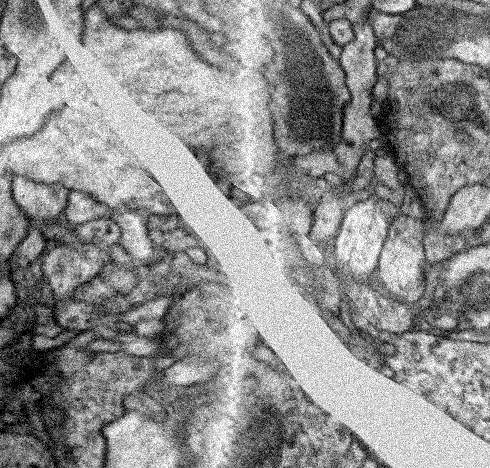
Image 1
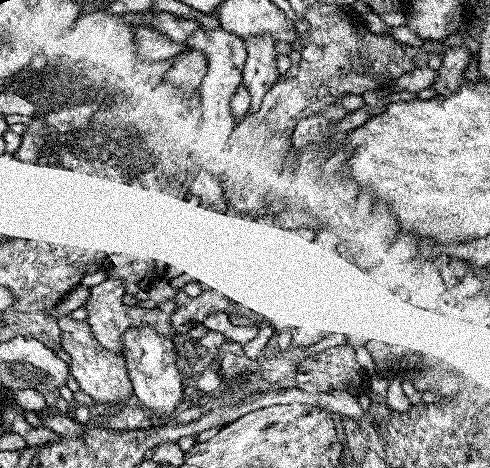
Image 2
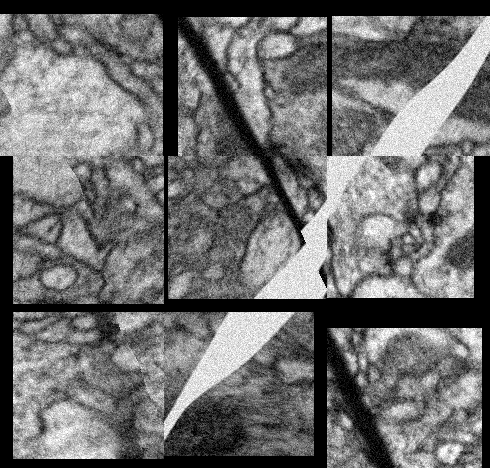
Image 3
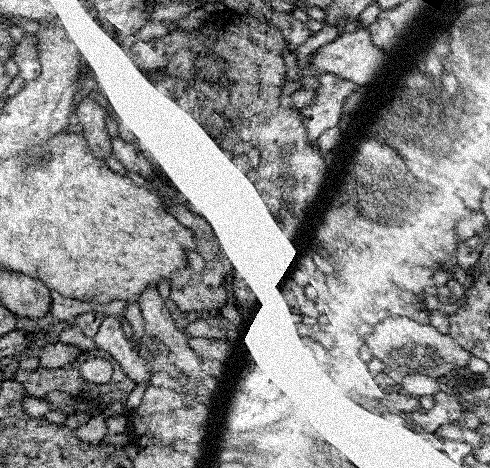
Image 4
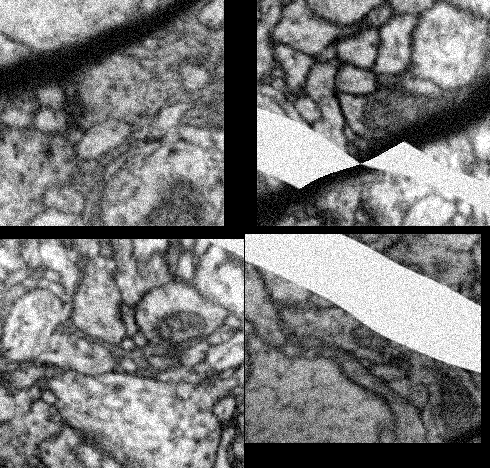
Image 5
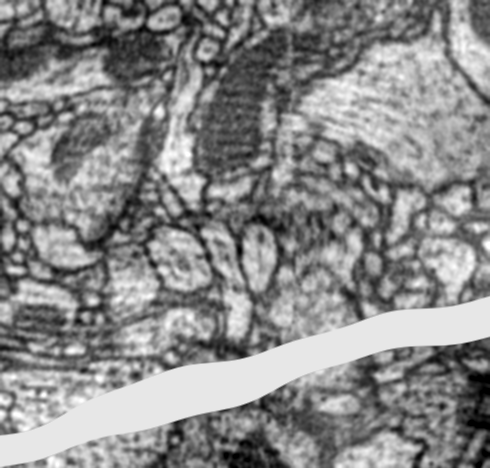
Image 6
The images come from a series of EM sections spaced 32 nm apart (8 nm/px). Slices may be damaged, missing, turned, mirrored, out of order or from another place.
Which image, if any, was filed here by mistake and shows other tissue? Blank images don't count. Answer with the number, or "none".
none

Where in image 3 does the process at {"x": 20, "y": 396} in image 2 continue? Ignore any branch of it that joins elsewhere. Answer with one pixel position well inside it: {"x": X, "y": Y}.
{"x": 409, "y": 385}

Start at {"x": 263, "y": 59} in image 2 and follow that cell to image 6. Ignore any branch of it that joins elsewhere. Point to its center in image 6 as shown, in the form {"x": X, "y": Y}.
{"x": 209, "y": 0}

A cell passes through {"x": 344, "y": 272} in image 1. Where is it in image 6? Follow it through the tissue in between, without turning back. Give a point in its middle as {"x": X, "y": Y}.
{"x": 179, "y": 257}

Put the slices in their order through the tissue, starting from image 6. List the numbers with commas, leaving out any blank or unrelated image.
6, 1, 5, 3, 4, 2

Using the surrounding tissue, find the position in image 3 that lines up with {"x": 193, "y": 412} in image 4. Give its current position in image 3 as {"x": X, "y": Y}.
{"x": 157, "y": 258}

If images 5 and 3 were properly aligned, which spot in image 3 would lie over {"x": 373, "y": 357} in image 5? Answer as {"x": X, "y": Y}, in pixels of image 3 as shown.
{"x": 136, "y": 53}

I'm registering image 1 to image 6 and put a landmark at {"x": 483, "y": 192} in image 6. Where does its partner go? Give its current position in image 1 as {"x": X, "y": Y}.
{"x": 56, "y": 197}

